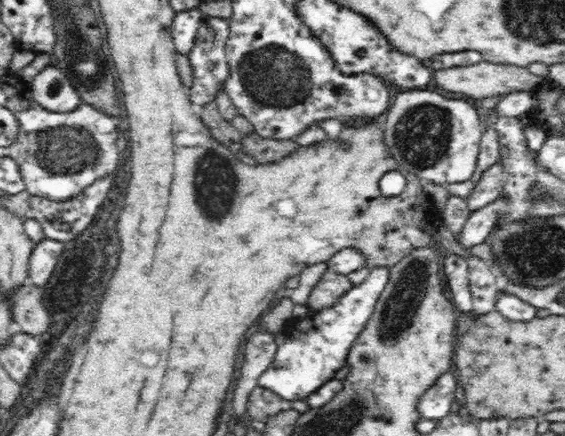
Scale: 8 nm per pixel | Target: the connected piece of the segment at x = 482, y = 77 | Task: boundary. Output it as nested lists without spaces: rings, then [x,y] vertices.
[[[483,60],[469,66],[447,68],[447,70],[437,70],[433,74],[437,80],[437,86],[447,90],[447,92],[457,92],[457,94],[467,94],[471,98],[480,101],[483,98],[509,94],[513,91],[533,91],[545,80],[543,76],[531,73],[527,67],[516,67],[513,65],[493,64]]]

